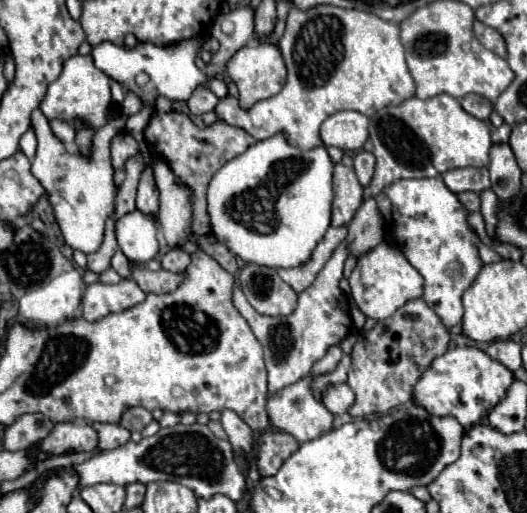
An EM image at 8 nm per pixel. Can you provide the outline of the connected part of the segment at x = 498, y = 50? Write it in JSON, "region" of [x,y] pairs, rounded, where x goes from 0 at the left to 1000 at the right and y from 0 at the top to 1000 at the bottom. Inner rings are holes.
{"region":[[[899,41],[899,68],[918,92],[926,92],[930,99],[937,99],[949,111],[960,111],[956,76],[953,76],[953,68],[941,57],[934,57],[934,53],[926,53],[926,49],[911,45],[911,41]]]}

